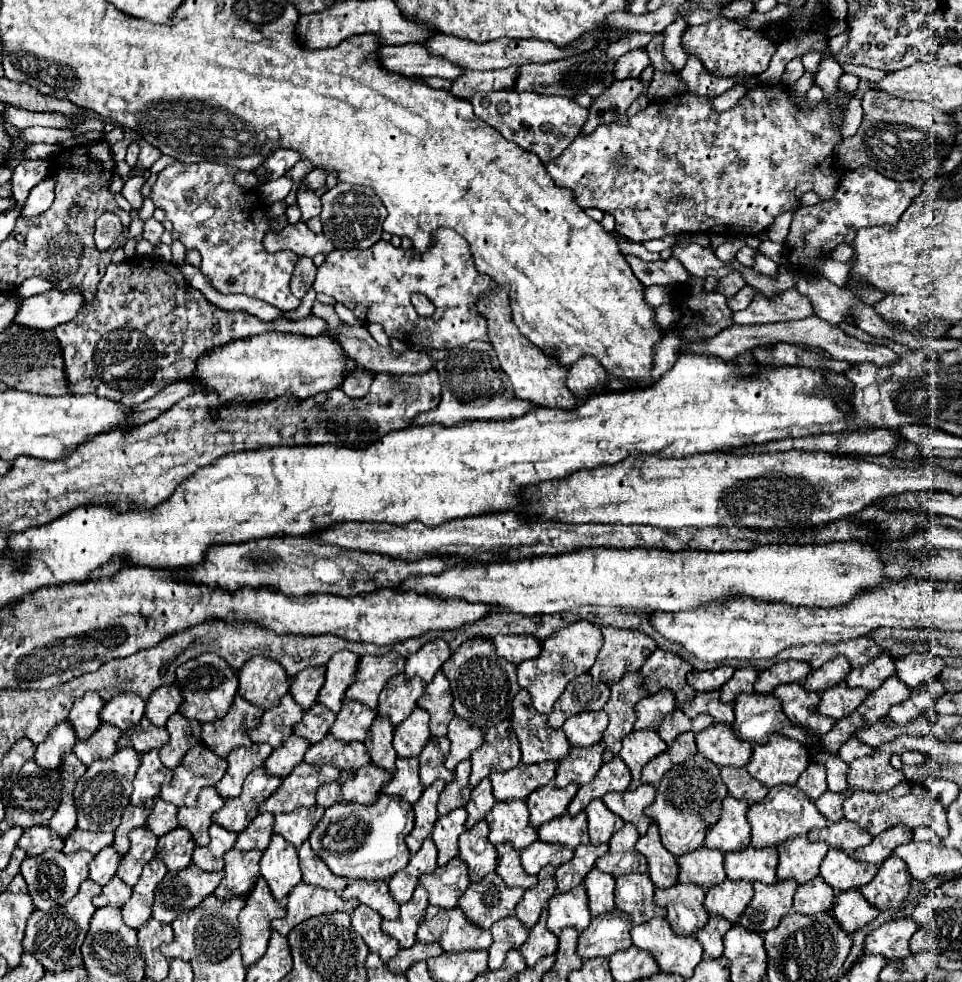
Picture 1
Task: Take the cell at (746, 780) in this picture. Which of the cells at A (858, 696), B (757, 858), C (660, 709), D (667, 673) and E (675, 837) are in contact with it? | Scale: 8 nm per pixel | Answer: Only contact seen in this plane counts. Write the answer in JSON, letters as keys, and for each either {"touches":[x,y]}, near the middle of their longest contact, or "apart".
{"A":"apart","B":"apart","C":"apart","D":"apart","E":{"touches":[723,781]}}

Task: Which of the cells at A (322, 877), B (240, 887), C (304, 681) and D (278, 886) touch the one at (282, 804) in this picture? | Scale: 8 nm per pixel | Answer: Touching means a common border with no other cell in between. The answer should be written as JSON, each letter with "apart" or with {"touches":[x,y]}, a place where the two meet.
{"A":"apart","B":"apart","C":"apart","D":"apart"}

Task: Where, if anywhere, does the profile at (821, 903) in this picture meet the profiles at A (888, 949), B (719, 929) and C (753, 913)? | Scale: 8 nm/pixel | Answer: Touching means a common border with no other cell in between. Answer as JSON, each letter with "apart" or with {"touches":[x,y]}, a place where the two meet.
{"A":"apart","B":"apart","C":{"touches":[793,897]}}

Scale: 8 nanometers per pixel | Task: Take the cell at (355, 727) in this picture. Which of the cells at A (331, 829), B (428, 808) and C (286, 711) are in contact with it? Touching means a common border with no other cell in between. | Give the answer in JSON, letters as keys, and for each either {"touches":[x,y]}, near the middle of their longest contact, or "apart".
{"A":"apart","B":"apart","C":"apart"}

